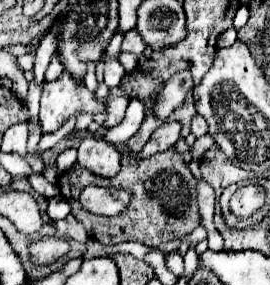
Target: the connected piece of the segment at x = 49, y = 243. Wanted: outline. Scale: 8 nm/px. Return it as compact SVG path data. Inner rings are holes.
M41 237L29 245L29 257L35 265L53 265L69 251L69 243L61 237Z

